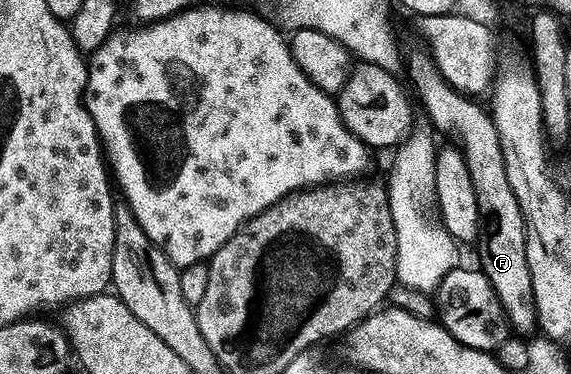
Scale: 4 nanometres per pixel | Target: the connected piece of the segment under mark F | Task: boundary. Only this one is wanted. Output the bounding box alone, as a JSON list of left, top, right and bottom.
[410,51,543,354]

